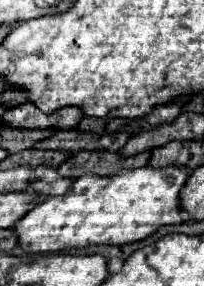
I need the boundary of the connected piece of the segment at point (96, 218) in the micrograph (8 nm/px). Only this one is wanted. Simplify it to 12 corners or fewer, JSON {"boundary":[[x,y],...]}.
{"boundary":[[186,167],[82,175],[16,223],[54,253],[182,223]]}

